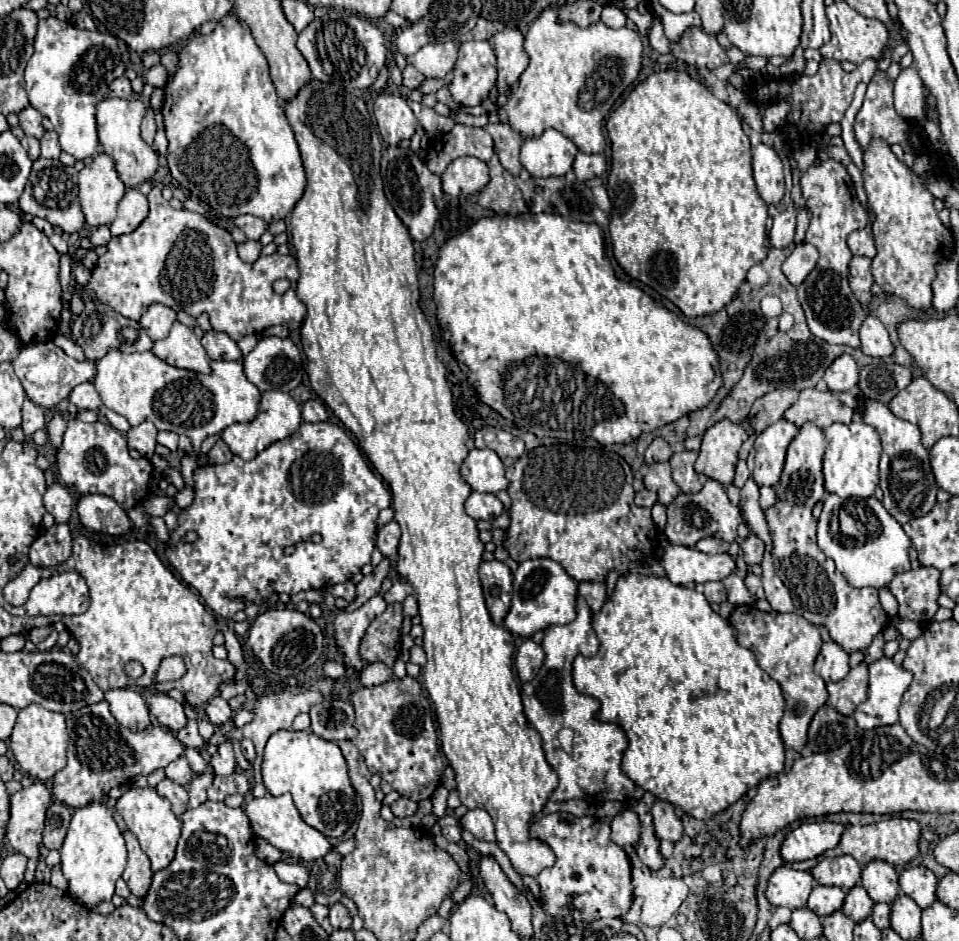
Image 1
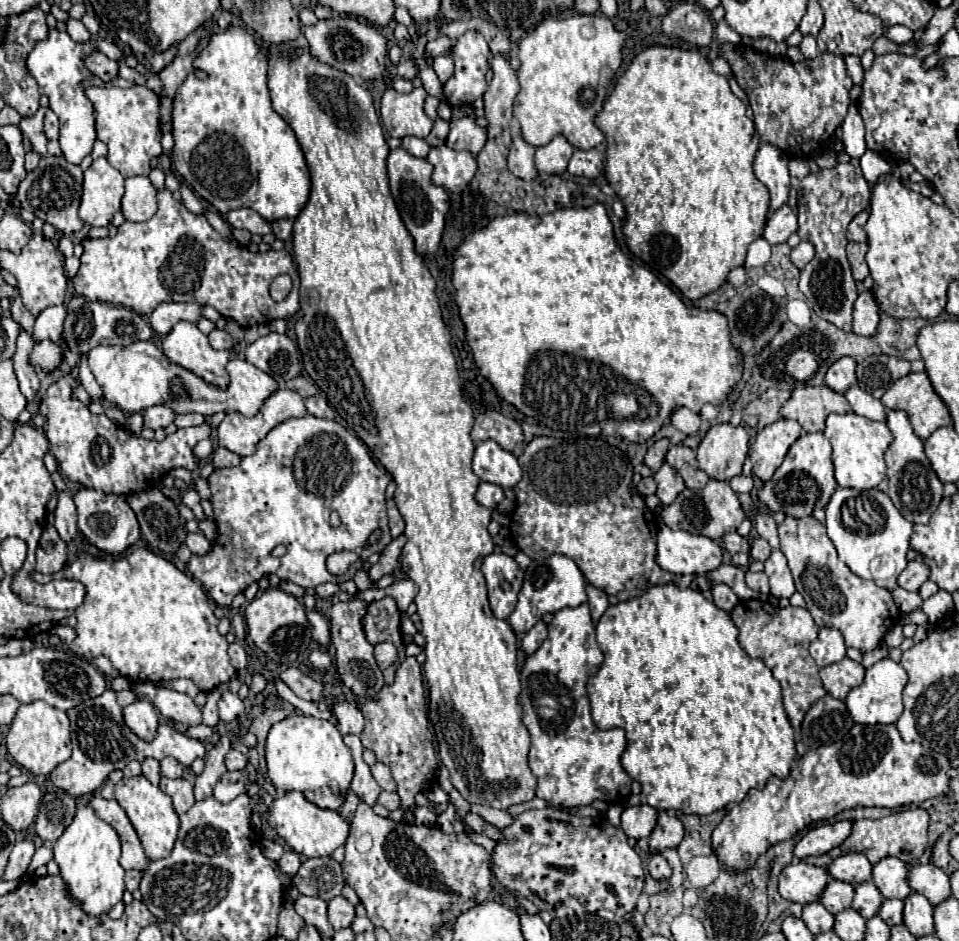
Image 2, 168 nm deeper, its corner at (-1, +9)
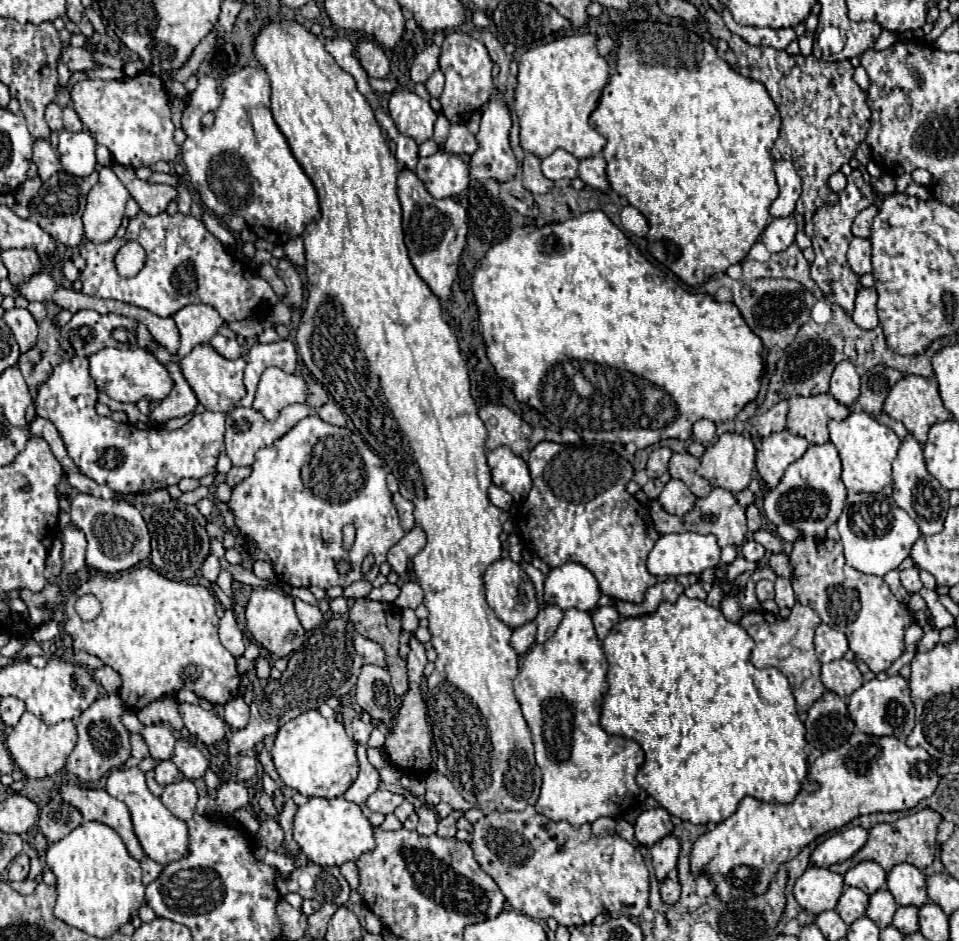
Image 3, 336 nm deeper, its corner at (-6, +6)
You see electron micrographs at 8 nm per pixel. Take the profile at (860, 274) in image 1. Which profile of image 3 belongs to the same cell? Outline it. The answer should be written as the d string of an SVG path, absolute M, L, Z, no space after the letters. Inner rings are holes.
M853 238L847 252L847 262L857 276L871 272L871 242L867 238Z

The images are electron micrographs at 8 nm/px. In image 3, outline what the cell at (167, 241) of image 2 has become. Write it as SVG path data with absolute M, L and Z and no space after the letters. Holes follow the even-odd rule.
M139 210L139 214L129 220L123 238L113 238L103 244L93 244L85 240L79 246L79 250L87 262L87 268L81 272L83 294L97 296L103 300L119 300L125 304L133 304L157 316L173 316L183 306L195 302L225 302L225 322L235 322L255 316L257 314L255 310L263 302L265 304L269 302L269 306L273 306L277 300L283 300L293 308L299 308L303 302L303 284L295 266L289 260L283 258L277 264L277 274L287 284L287 296L279 298L271 290L267 280L259 278L245 264L235 260L223 248L223 244L203 226L203 222L193 216L183 216L183 214L169 216L167 212L149 216L143 210ZM127 240L137 240L147 252L147 262L135 278L119 276L113 264L117 250Z

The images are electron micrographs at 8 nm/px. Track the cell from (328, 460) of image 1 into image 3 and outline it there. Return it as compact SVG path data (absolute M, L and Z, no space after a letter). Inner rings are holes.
M309 414L295 428L291 428L291 432L283 436L283 440L277 440L271 448L261 448L255 454L251 476L243 480L239 488L233 488L229 504L235 512L235 522L241 528L241 532L251 536L259 544L259 548L269 556L275 574L281 582L305 588L319 586L323 590L331 586L347 588L355 580L373 582L379 574L379 566L385 562L389 548L395 542L399 542L405 534L391 492L387 488L385 476L387 466L361 436L353 434L347 428L327 424L317 414ZM365 498L375 498L377 502L383 504L367 508L365 504L361 504ZM345 524L353 524L357 530L357 538L351 550L345 550L341 546L341 530ZM367 554L375 556L375 566L369 574L363 574L361 562ZM339 560L347 560L351 564L351 570L347 574L337 572L335 564Z

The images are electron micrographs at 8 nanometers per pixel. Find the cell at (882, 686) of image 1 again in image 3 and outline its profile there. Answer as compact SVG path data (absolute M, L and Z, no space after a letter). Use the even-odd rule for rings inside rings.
M899 674L885 680L869 680L861 688L857 688L849 698L849 716L855 722L857 730L871 736L895 736L899 740L907 740L915 726L915 706L909 692L909 682Z

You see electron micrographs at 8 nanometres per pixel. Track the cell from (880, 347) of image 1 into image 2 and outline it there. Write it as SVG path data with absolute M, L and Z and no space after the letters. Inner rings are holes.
M864 291L858 295L858 301L854 305L854 319L852 319L852 331L862 337L876 335L880 317L878 317L878 303L874 301L872 291Z

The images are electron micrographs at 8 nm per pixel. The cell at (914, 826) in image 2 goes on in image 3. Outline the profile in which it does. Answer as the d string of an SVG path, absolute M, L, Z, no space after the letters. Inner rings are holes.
M925 808L921 812L909 814L905 818L899 818L893 824L877 824L869 830L869 840L867 844L853 856L853 862L865 862L865 860L873 860L877 864L883 866L883 870L891 870L893 866L901 864L901 862L909 862L913 866L917 866L919 870L925 870L927 866L933 864L935 858L935 848L937 848L937 826L941 822L941 814L937 814L931 808Z

